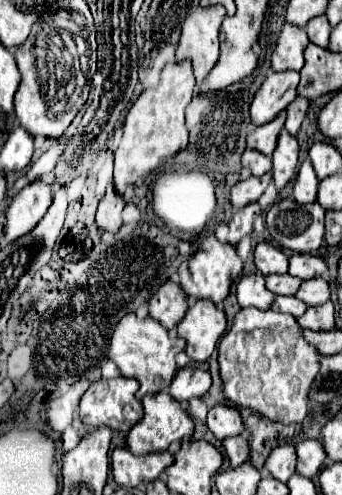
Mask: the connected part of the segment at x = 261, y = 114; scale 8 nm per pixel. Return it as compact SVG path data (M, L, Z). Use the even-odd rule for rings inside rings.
M297 71L269 73L269 77L255 93L249 109L253 125L265 125L273 121L297 97L297 85L299 85Z

